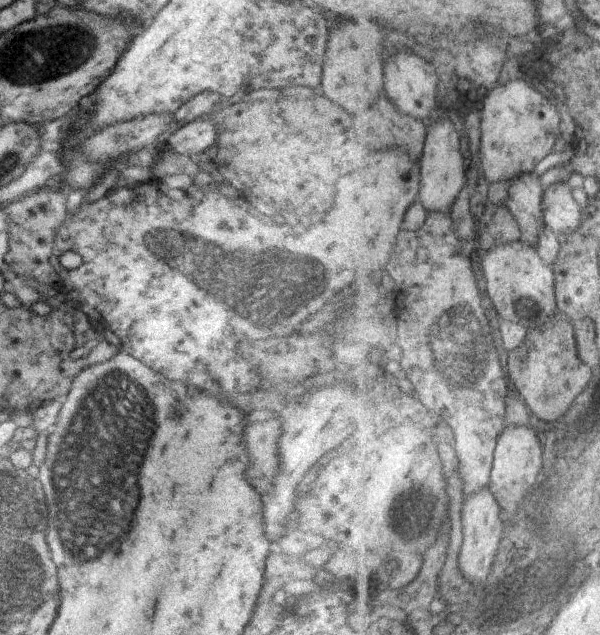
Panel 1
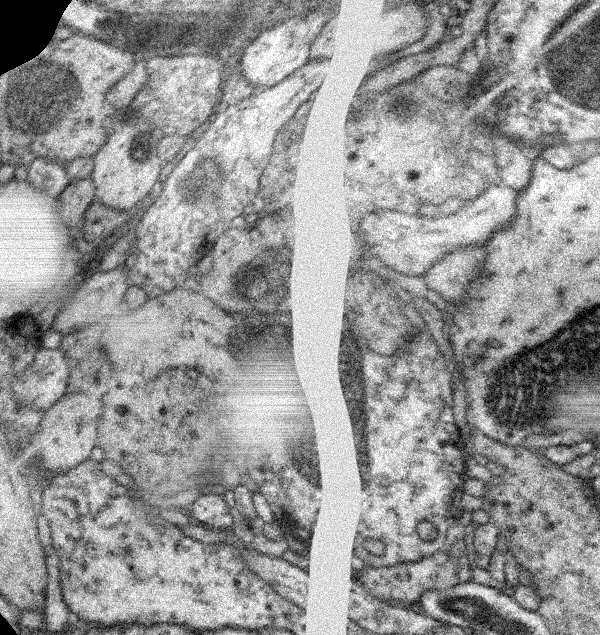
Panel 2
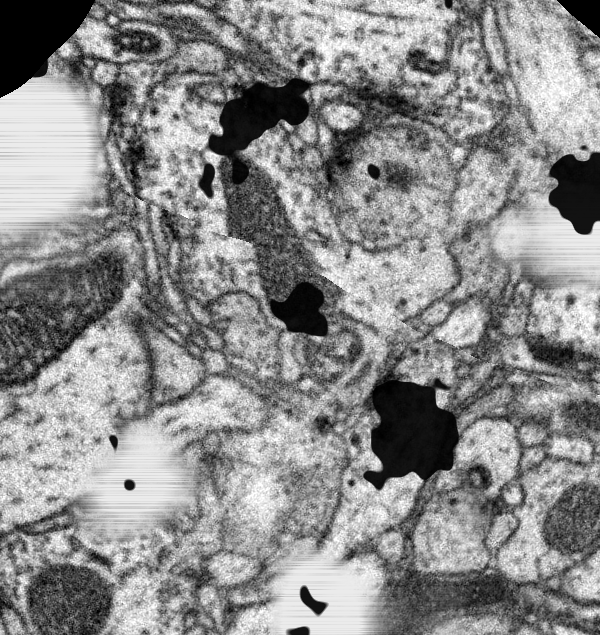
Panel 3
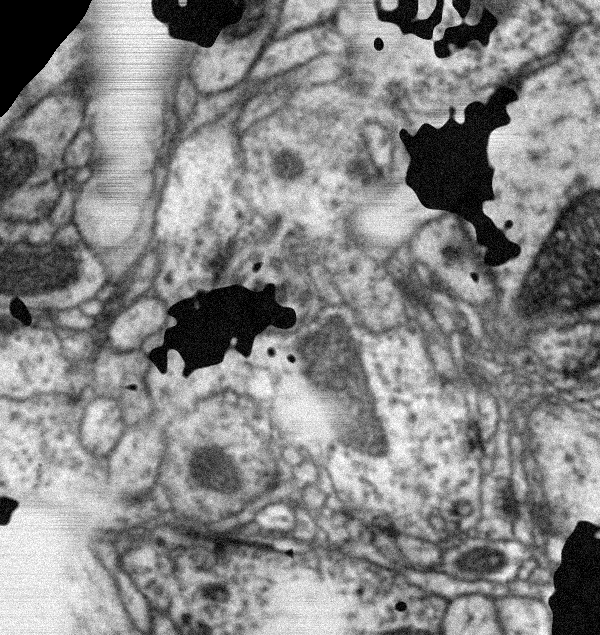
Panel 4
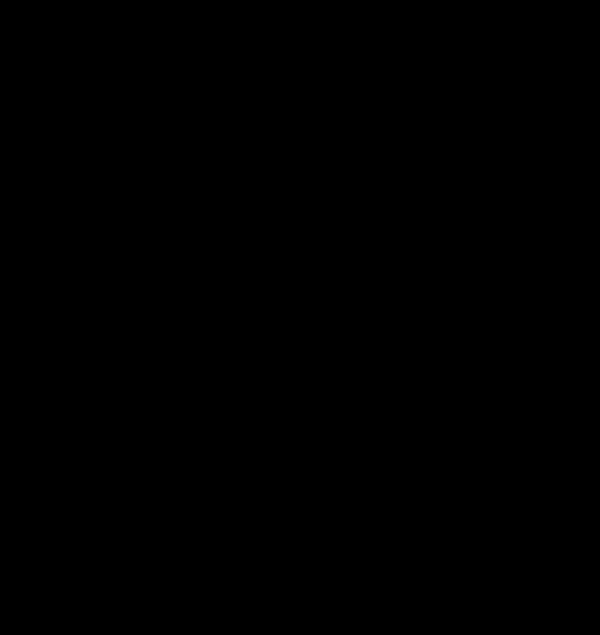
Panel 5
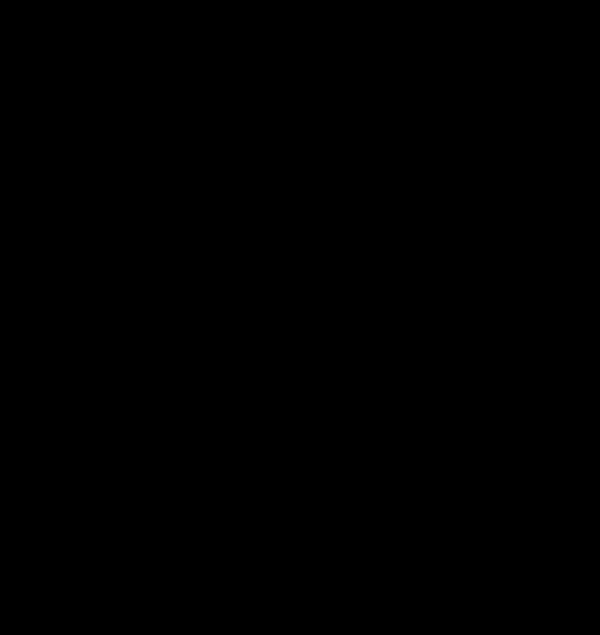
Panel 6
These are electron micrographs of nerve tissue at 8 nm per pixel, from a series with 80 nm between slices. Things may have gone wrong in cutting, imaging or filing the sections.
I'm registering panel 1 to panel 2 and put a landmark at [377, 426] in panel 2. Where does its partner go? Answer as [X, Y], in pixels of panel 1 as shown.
[180, 292]

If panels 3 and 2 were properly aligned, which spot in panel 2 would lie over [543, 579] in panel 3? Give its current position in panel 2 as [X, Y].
[83, 37]

